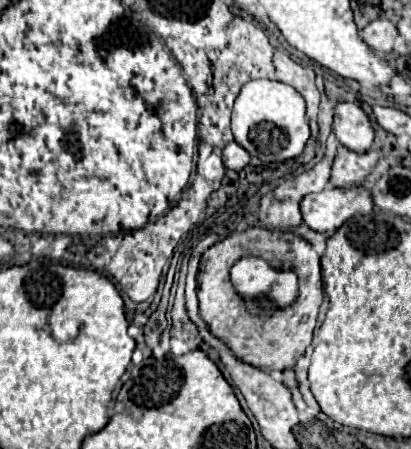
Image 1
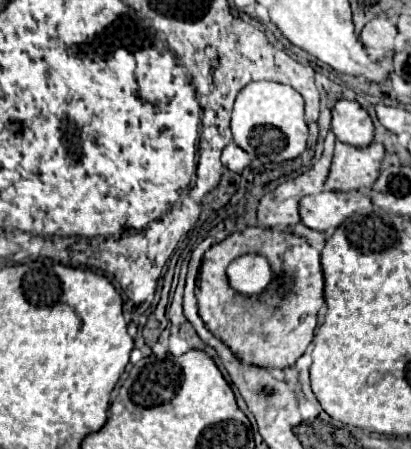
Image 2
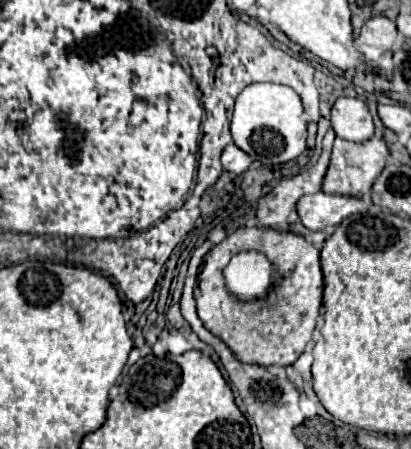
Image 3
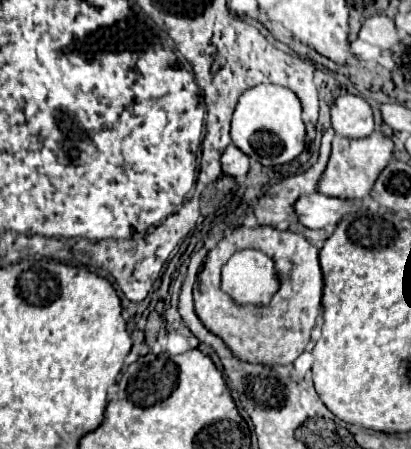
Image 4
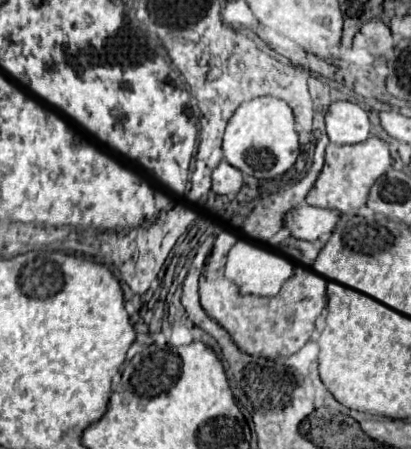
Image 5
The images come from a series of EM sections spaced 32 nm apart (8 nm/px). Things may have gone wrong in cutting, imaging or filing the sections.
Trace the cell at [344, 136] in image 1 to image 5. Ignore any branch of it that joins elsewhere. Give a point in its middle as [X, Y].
[347, 123]

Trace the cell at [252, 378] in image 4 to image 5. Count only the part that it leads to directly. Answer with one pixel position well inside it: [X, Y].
[275, 397]

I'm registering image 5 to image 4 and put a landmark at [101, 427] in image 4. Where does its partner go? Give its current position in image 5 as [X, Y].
[106, 419]

